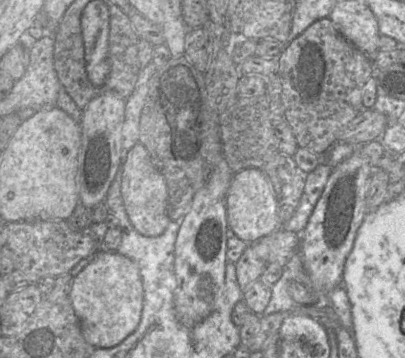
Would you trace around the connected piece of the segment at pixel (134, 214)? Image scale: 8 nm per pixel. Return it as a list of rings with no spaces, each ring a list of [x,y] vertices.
[[[140,142],[128,152],[122,174],[121,193],[129,220],[140,234],[157,237],[164,233],[171,222],[167,213],[167,184],[146,147]]]

